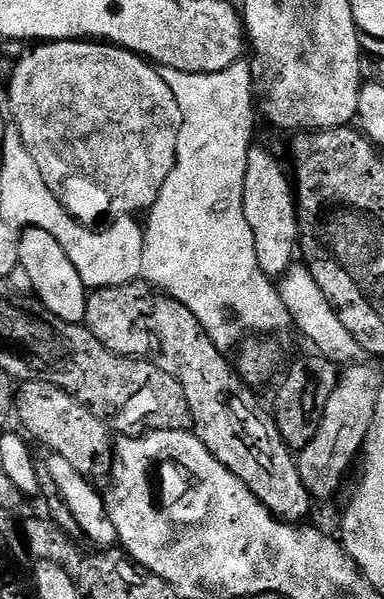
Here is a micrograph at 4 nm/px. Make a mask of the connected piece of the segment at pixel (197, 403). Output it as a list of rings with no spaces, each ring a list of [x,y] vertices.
[[[147,282],[98,288],[88,297],[83,323],[94,334],[94,338],[98,338],[98,342],[106,346],[106,350],[119,356],[135,356],[148,360],[154,366],[158,366],[158,370],[170,374],[170,378],[174,378],[186,394],[194,435],[204,443],[206,450],[210,450],[210,454],[214,454],[214,458],[218,458],[218,462],[222,462],[222,466],[226,466],[230,474],[239,478],[250,490],[250,494],[266,510],[272,512],[273,516],[289,522],[307,521],[304,519],[307,518],[308,511],[314,507],[314,501],[306,486],[302,486],[302,478],[296,465],[297,457],[292,449],[285,446],[284,439],[280,437],[276,427],[270,426],[269,421],[267,424],[252,409],[252,404],[248,401],[249,389],[240,379],[230,360],[227,360],[228,356],[211,341],[198,318],[182,302],[165,295],[163,291],[157,290]]]

